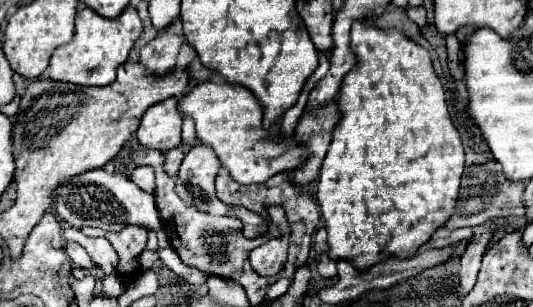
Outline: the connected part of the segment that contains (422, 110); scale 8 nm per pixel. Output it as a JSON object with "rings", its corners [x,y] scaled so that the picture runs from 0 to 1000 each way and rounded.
{"rings":[[[668,68],[660,81],[660,160],[672,186],[672,212],[668,212],[668,225],[660,225],[645,251],[645,270],[642,270],[638,303],[634,303],[634,342],[638,342],[638,362],[642,362],[642,394],[627,420],[619,485],[608,511],[604,544],[600,544],[593,648],[597,648],[600,687],[604,687],[604,707],[608,707],[608,733],[612,733],[614,792],[619,805],[615,837],[634,844],[634,850],[638,844],[657,850],[668,876],[690,883],[694,870],[702,870],[705,857],[713,857],[728,837],[743,837],[743,844],[777,837],[780,818],[814,765],[814,752],[822,739],[829,739],[848,707],[856,655],[859,655],[867,557],[871,557],[871,479],[867,479],[863,433],[856,427],[856,414],[848,407],[848,388],[841,375],[833,290],[829,290],[826,257],[818,251],[818,238],[811,225],[811,199],[807,199],[807,179],[803,179],[799,160],[792,160],[788,147],[780,147],[777,134],[769,134],[765,121],[758,121],[747,101],[717,101],[717,94],[705,94],[705,88],[687,88],[675,68]]]}

